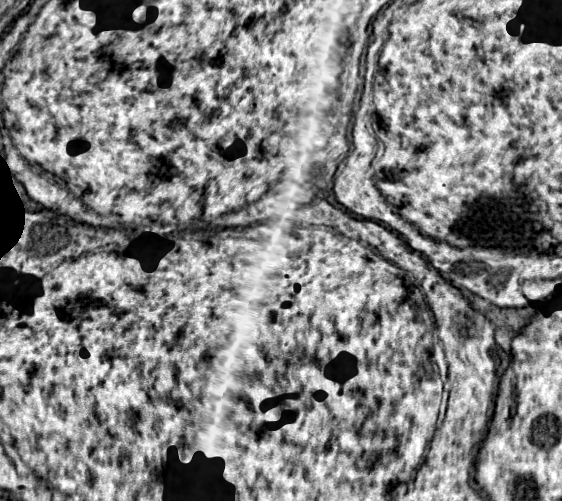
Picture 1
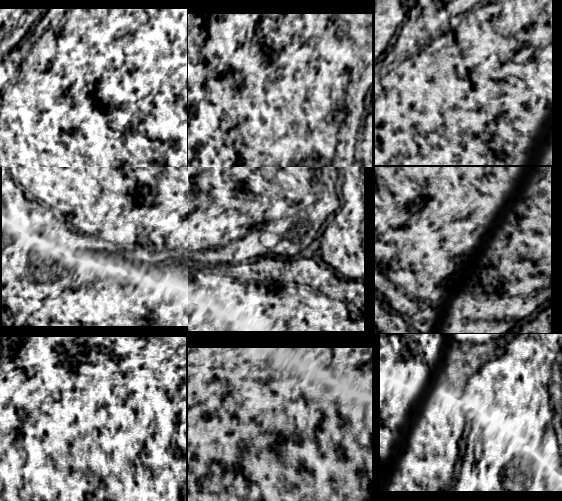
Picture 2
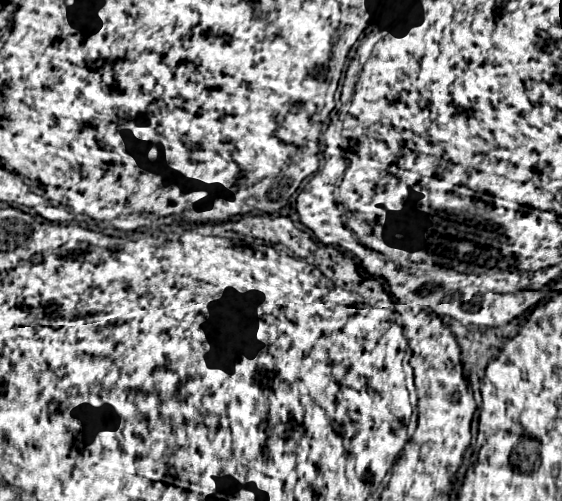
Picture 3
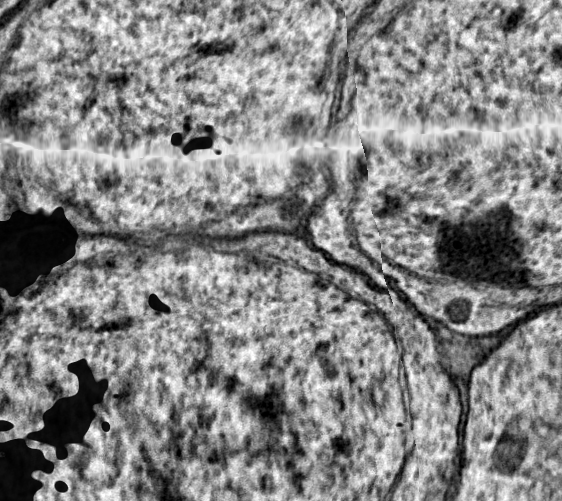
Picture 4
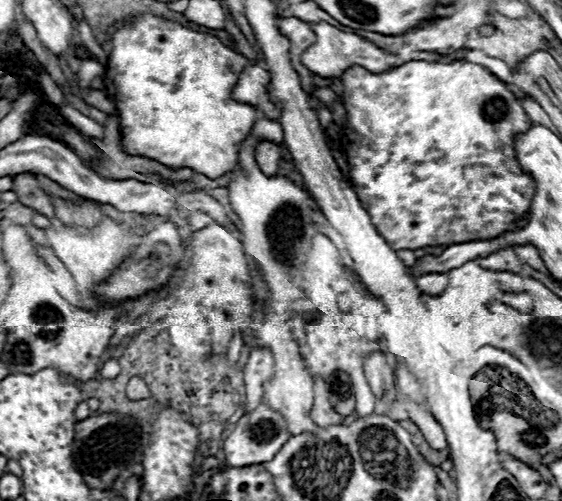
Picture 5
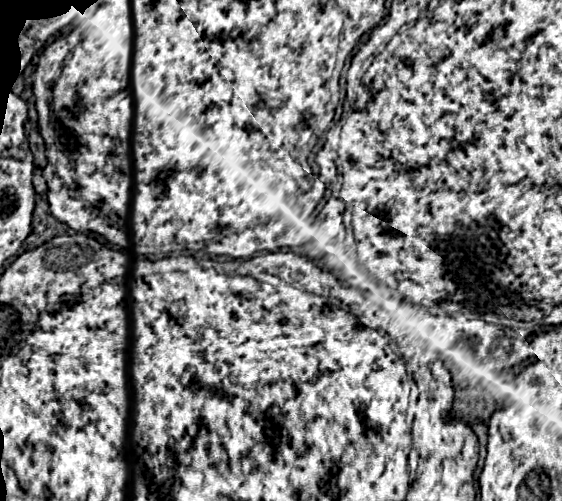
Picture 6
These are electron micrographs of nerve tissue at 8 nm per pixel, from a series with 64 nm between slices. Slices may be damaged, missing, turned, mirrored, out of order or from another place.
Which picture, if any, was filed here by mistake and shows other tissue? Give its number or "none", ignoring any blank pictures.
5

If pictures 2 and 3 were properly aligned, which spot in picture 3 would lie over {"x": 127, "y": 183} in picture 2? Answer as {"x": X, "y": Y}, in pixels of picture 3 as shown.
{"x": 101, "y": 159}

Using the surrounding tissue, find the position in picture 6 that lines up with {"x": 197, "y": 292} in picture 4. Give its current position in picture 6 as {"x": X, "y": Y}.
{"x": 195, "y": 314}

